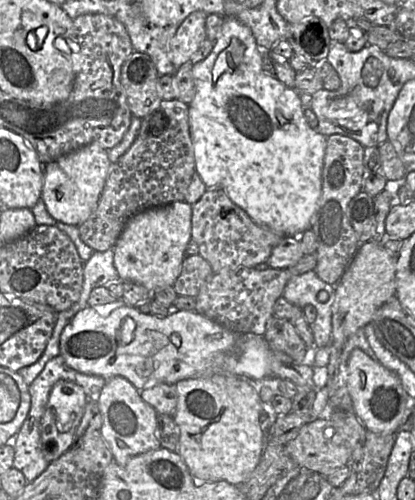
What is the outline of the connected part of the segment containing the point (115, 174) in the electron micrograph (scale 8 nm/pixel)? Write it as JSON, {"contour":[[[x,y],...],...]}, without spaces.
{"contour":[[[178,99],[162,100],[142,118],[141,128],[130,148],[115,163],[111,163],[97,208],[84,223],[78,226],[82,241],[94,251],[106,251],[113,248],[126,222],[136,213],[176,201],[184,201],[195,172],[189,105]]]}

